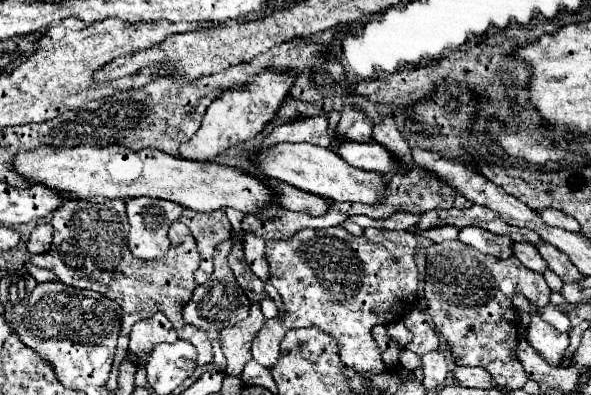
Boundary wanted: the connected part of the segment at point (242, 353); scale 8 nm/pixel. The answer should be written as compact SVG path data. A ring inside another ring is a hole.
M254 302L250 306L250 314L244 322L238 322L236 326L230 326L230 328L224 328L220 332L222 336L222 352L228 360L228 368L226 372L232 374L232 376L240 376L242 374L242 368L246 366L246 362L252 360L252 354L250 354L250 346L252 346L252 340L256 338L256 334L260 332L260 328L264 326L266 318L260 310L260 304Z

